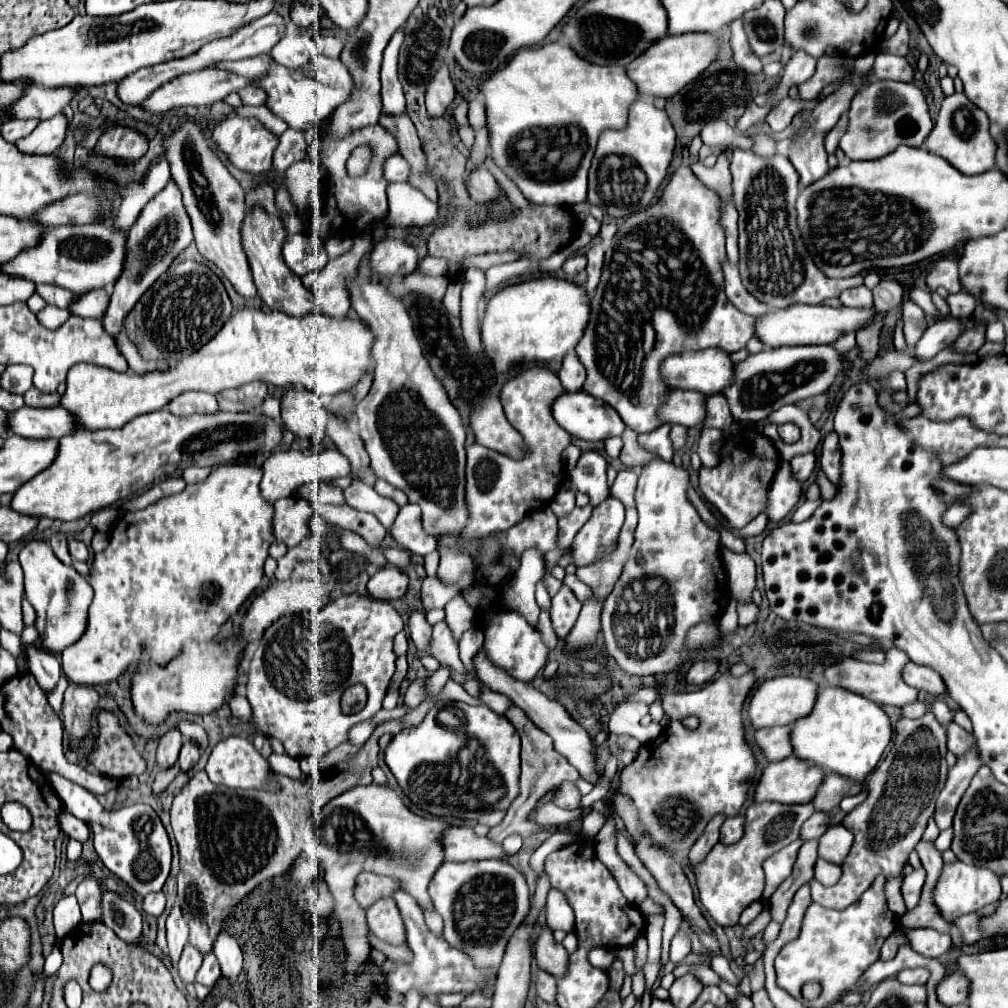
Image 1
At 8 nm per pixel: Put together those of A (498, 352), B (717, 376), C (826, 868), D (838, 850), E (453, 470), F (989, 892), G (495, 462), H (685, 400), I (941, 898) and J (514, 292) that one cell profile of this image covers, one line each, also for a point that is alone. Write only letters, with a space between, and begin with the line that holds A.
A J
B
C
D
E
F I
G
H

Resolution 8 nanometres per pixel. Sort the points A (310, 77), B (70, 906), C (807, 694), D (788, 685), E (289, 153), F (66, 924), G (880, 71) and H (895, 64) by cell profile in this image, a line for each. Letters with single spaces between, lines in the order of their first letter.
A
B F
C D
E
G H

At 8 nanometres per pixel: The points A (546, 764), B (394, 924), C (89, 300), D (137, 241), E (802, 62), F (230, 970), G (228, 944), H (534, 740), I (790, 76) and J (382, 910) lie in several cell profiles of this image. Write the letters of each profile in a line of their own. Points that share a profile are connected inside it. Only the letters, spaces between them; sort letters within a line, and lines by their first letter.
A H
B J
C
D
E I
F G

